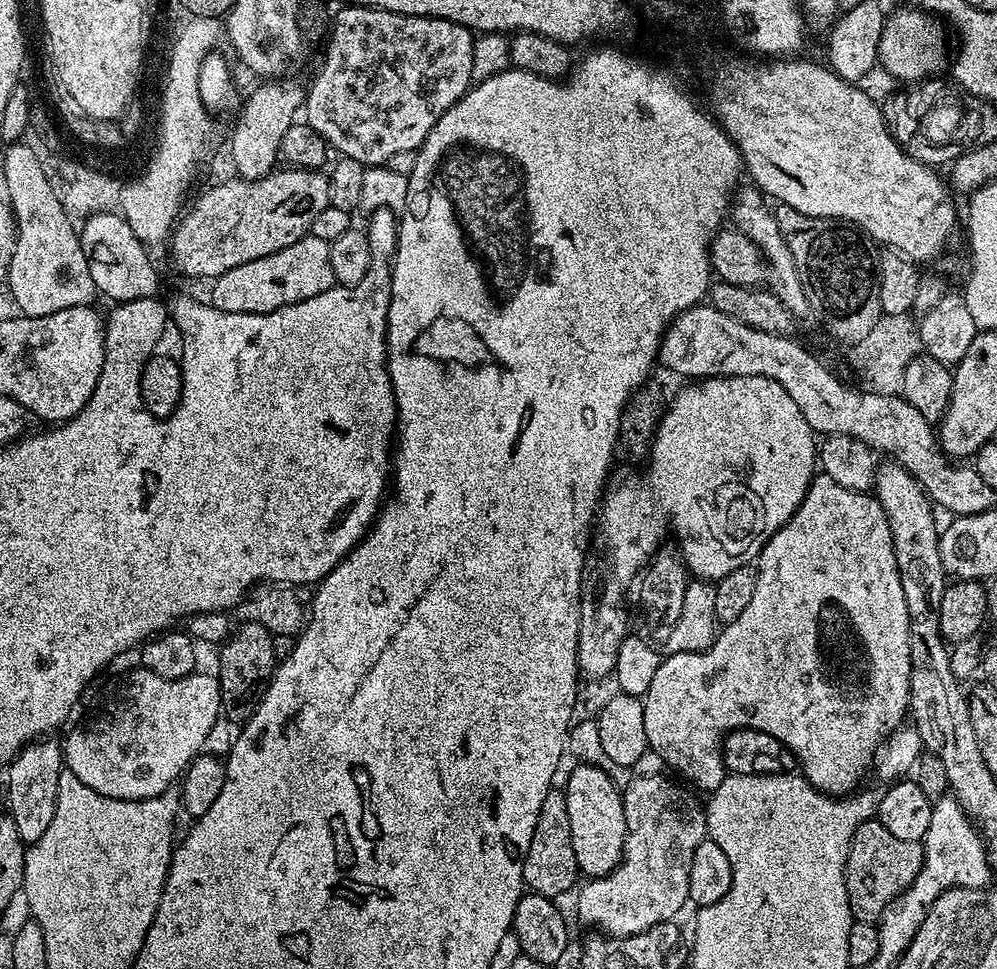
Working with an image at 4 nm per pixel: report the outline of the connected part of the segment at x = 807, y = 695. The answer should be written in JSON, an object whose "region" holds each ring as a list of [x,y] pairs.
{"region":[[[817,475],[798,510],[777,532],[772,533],[766,546],[760,551],[756,573],[758,582],[746,610],[742,610],[742,614],[738,614],[734,622],[723,625],[717,631],[716,641],[706,651],[674,652],[665,655],[665,660],[653,670],[652,677],[648,680],[648,689],[645,692],[643,689],[642,692],[649,749],[653,753],[656,751],[670,767],[677,768],[685,776],[685,781],[693,780],[701,793],[704,791],[704,794],[710,794],[724,781],[726,775],[722,751],[725,736],[733,728],[762,730],[778,738],[778,742],[783,744],[795,759],[796,756],[800,759],[799,771],[819,792],[835,798],[847,797],[855,789],[852,787],[863,778],[864,771],[873,767],[874,757],[881,744],[905,723],[910,712],[910,622],[906,614],[906,594],[902,594],[902,582],[898,578],[898,566],[886,514],[876,501],[875,495],[846,490],[846,486],[838,486],[834,478]]]}

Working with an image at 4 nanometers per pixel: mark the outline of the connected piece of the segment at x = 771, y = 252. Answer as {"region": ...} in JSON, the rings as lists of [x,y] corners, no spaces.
{"region":[[[755,186],[747,187],[741,187],[735,193],[730,205],[731,223],[737,232],[746,234],[746,238],[750,238],[750,242],[754,242],[760,248],[760,253],[764,255],[766,278],[770,283],[770,290],[779,298],[782,306],[786,306],[786,310],[791,312],[793,317],[800,318],[800,316],[809,315],[810,309],[806,298],[806,290],[800,281],[798,266],[790,254],[790,246],[776,221],[776,213],[771,207],[767,208],[764,205],[766,200],[759,188]]]}

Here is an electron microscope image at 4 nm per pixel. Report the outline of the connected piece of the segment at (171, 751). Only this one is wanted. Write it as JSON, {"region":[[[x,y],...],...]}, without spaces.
{"region":[[[139,666],[133,667],[134,670],[124,680],[124,685],[116,692],[116,697],[101,710],[97,716],[92,716],[85,722],[81,728],[67,729],[68,737],[62,740],[62,747],[64,749],[64,763],[67,771],[72,772],[78,778],[78,782],[82,782],[86,786],[90,786],[90,790],[94,790],[103,796],[110,798],[118,798],[119,800],[145,800],[146,798],[154,798],[155,796],[165,795],[169,791],[168,788],[172,783],[179,781],[187,772],[189,764],[201,755],[202,749],[208,743],[208,735],[214,726],[214,722],[220,715],[222,709],[220,706],[220,681],[215,675],[212,676],[203,670],[192,672],[186,678],[174,678],[167,680],[166,678],[158,678],[158,674],[150,674],[150,670],[141,668]]]}

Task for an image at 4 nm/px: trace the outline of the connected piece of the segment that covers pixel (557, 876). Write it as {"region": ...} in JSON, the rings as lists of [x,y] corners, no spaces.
{"region":[[[550,791],[542,802],[542,810],[538,810],[534,838],[530,838],[530,846],[524,855],[524,882],[527,891],[536,892],[539,896],[560,898],[563,892],[571,893],[577,887],[576,876],[579,872],[580,867],[574,858],[574,842],[570,842],[570,813],[566,811],[566,798],[563,791]]]}

